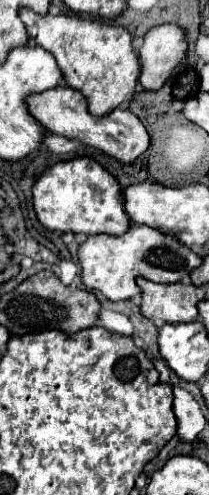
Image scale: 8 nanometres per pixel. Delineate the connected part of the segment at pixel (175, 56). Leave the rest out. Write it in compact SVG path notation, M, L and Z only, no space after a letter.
M175 24L155 26L145 34L137 54L141 64L139 84L145 90L159 90L187 54L185 32Z

